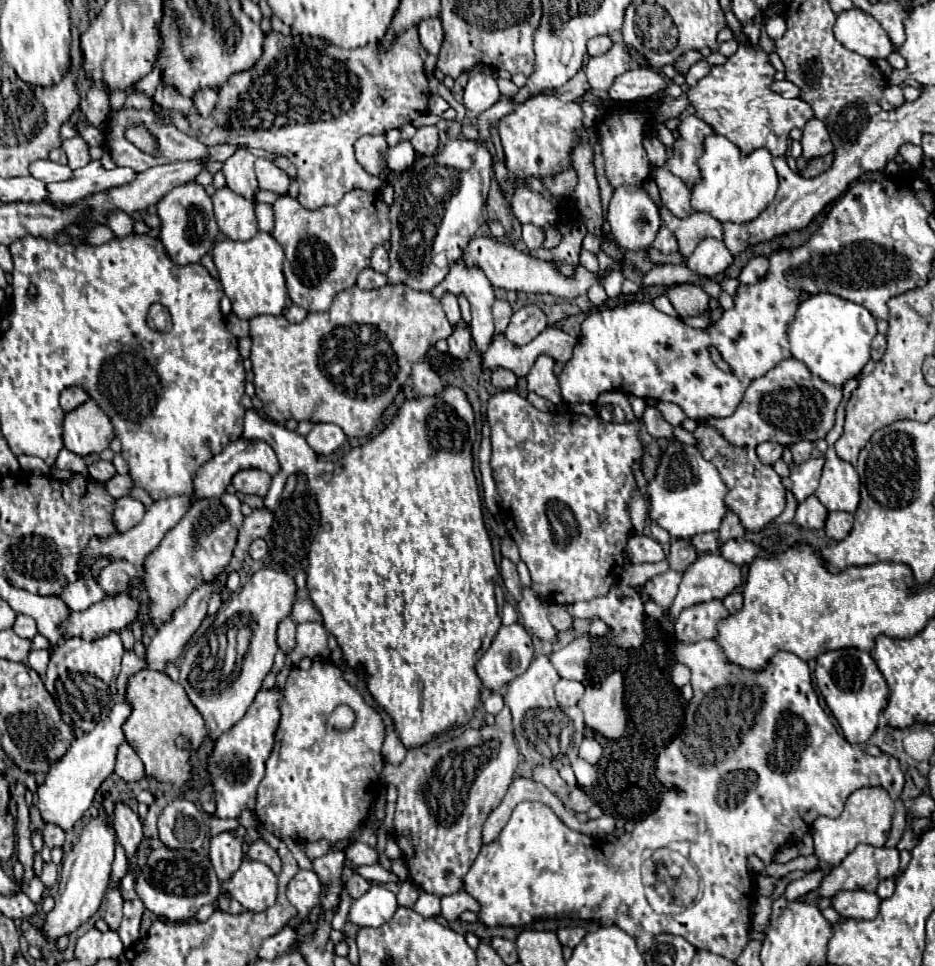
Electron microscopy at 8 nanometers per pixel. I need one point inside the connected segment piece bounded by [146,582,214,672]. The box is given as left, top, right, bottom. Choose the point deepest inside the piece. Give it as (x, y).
(167, 646)

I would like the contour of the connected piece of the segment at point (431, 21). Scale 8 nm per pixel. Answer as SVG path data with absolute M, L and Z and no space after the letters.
M428 18L428 20L422 20L418 24L418 32L420 32L420 44L432 52L432 54L438 54L440 46L442 46L442 24L440 24L440 18Z

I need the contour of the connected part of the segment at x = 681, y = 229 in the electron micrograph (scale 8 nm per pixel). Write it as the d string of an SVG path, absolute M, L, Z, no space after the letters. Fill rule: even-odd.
M662 208L660 212L664 226L668 226L672 230L672 234L678 240L678 252L688 258L694 248L698 246L700 240L704 240L706 236L718 238L722 240L722 226L716 218L712 218L708 212L694 212L692 216L680 220L676 216L672 216L666 208Z

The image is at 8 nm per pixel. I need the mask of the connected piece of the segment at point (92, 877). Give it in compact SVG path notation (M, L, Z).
M110 814L98 816L84 826L80 834L80 842L62 860L58 898L56 898L54 908L44 916L44 924L40 926L40 932L44 938L56 942L60 936L66 936L78 930L98 910L108 890L108 884L110 884L110 870L114 862L114 836L116 832L112 828Z

